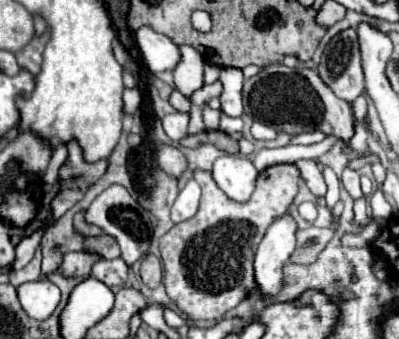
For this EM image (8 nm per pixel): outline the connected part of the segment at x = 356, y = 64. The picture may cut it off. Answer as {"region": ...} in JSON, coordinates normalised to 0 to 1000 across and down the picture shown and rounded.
{"region":[[[875,80],[825,121],[794,209],[850,292],[890,298],[915,268],[890,86]]]}

